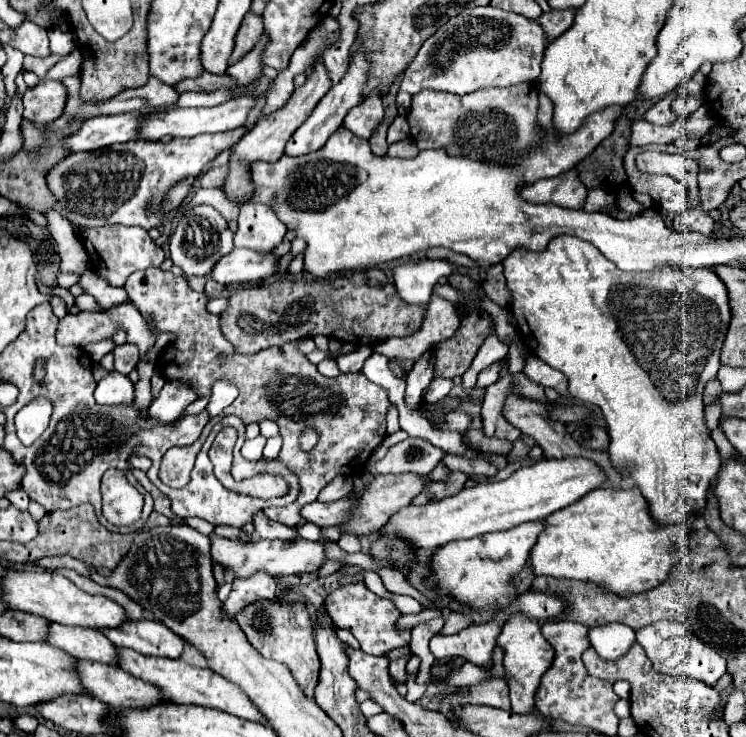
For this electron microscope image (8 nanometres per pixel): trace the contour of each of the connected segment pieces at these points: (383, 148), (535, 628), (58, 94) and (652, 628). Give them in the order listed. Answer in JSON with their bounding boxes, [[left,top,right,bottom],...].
[[370,122,388,156],[498,614,554,714],[24,80,68,124],[634,620,726,686]]

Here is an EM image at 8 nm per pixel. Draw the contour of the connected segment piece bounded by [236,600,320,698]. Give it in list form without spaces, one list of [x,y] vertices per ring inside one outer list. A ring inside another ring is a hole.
[[[256,600],[254,604],[248,604],[246,608],[242,608],[242,612],[238,612],[236,622],[240,624],[248,642],[262,656],[276,662],[284,662],[292,670],[292,676],[296,678],[302,692],[308,698],[314,696],[314,688],[318,684],[320,660],[314,646],[314,624],[310,620],[306,604],[282,602],[282,600]]]

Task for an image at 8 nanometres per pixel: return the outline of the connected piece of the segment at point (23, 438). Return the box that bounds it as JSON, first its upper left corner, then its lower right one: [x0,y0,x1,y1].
[14,398,52,446]

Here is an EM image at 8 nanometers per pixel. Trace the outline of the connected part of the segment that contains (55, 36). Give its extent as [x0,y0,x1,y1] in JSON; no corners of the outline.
[48,28,76,56]

